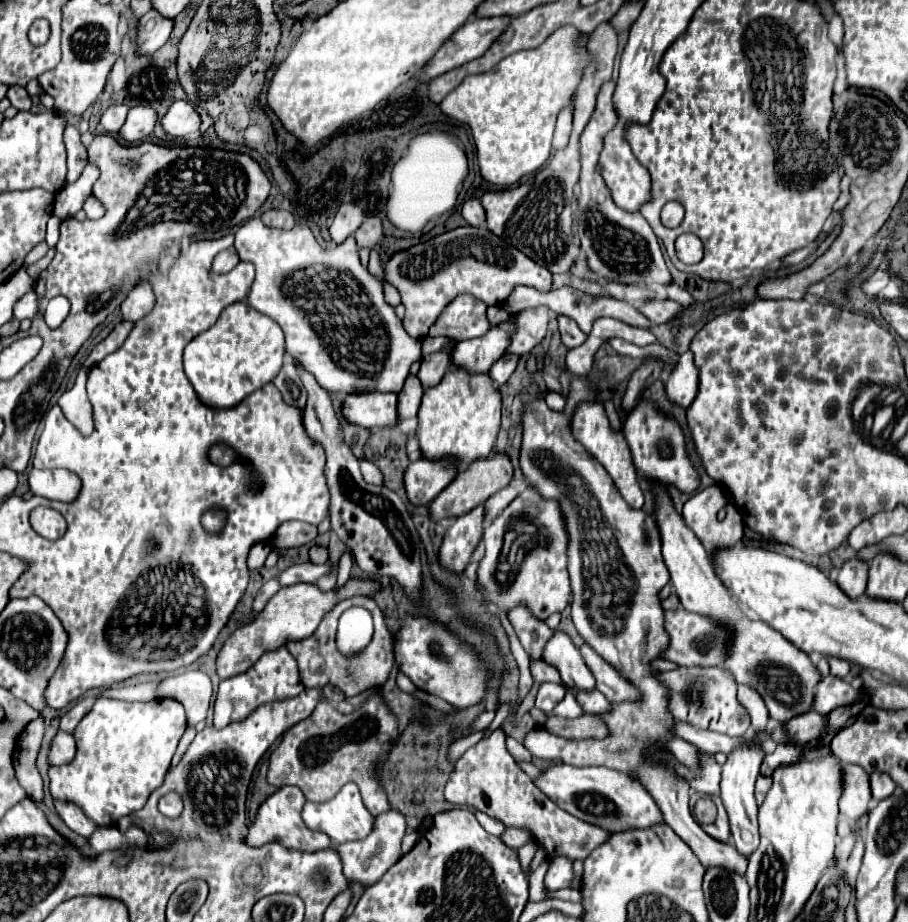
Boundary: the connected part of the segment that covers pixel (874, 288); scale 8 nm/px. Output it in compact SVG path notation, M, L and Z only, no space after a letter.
M872 275L872 277L868 277L864 283L862 283L862 291L866 293L866 295L876 295L876 293L880 293L886 285L888 285L888 281L890 281L890 277L888 275Z

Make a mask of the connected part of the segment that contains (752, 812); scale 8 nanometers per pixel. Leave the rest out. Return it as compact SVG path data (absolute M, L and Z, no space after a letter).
M768 731L762 735L750 735L752 745L748 749L740 749L736 753L730 753L728 761L722 767L722 781L720 781L720 799L726 807L728 819L730 819L730 833L732 833L732 845L738 853L744 857L750 857L752 851L758 847L758 803L754 799L754 783L758 777L760 763L764 759L764 741L768 739Z

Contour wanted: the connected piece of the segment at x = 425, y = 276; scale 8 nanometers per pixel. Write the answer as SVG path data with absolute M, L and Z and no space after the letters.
M458 227L436 235L406 251L396 251L384 265L384 279L394 285L406 307L404 329L410 337L424 339L430 325L442 313L444 305L458 293L470 293L486 305L500 305L514 285L532 285L536 289L552 287L548 269L536 265L516 247L508 245L486 227Z

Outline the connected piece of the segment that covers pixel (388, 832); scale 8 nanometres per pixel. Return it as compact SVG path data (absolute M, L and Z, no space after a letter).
M386 811L376 817L374 831L366 839L338 845L336 851L342 857L346 879L360 883L366 889L372 887L382 877L382 873L400 859L400 839L404 837L404 833L406 833L406 817L400 811Z

